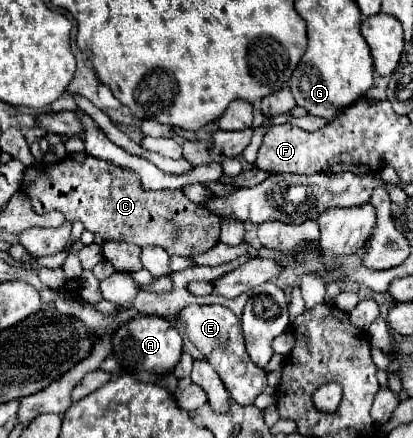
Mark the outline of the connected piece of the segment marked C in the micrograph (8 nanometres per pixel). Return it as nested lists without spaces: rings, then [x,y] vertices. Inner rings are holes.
[[[84,152],[68,154],[52,166],[34,162],[24,172],[22,192],[30,198],[36,214],[58,210],[70,222],[80,220],[86,230],[98,234],[102,240],[138,246],[156,244],[170,256],[206,252],[218,242],[220,234],[220,218],[188,200],[182,190],[144,190],[134,172],[124,172],[124,168]],[[174,232],[180,234],[176,240]]]

